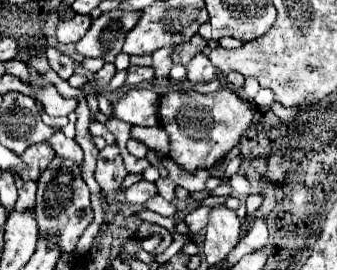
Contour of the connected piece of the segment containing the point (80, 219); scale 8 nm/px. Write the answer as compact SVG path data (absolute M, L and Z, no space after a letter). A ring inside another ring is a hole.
M54 157L48 165L48 169L38 179L38 193L36 193L36 219L40 237L50 235L50 231L58 231L54 239L58 239L58 247L62 247L62 253L72 253L76 249L76 243L84 229L92 223L92 207L90 207L90 191L80 175L80 169L72 163L66 163L60 157Z

